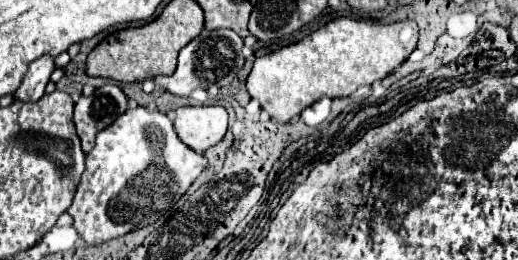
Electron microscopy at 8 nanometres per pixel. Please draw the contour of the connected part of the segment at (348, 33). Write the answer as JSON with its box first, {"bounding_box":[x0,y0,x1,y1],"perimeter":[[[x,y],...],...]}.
{"bounding_box":[246,17,418,123],"perimeter":[[[338,17],[328,21],[310,37],[258,57],[246,79],[246,89],[272,119],[286,123],[322,97],[348,97],[358,87],[384,79],[408,59],[416,43],[418,25],[412,19],[374,25],[352,17]]]}

